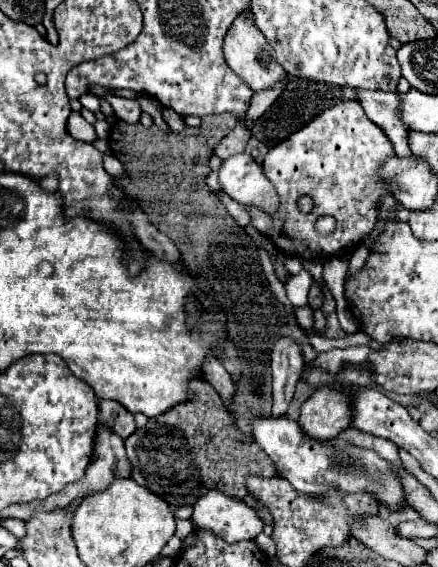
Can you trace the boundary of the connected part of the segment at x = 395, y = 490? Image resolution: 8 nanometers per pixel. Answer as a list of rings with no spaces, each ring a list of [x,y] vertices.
[[[260,418],[252,422],[254,440],[258,446],[272,458],[276,470],[282,478],[286,478],[298,492],[302,494],[320,494],[330,488],[338,488],[342,492],[372,492],[372,498],[380,502],[380,506],[398,512],[406,508],[406,494],[398,480],[398,472],[390,462],[378,458],[376,452],[364,450],[360,446],[350,446],[342,438],[332,438],[330,442],[314,442],[294,420],[282,418]]]

